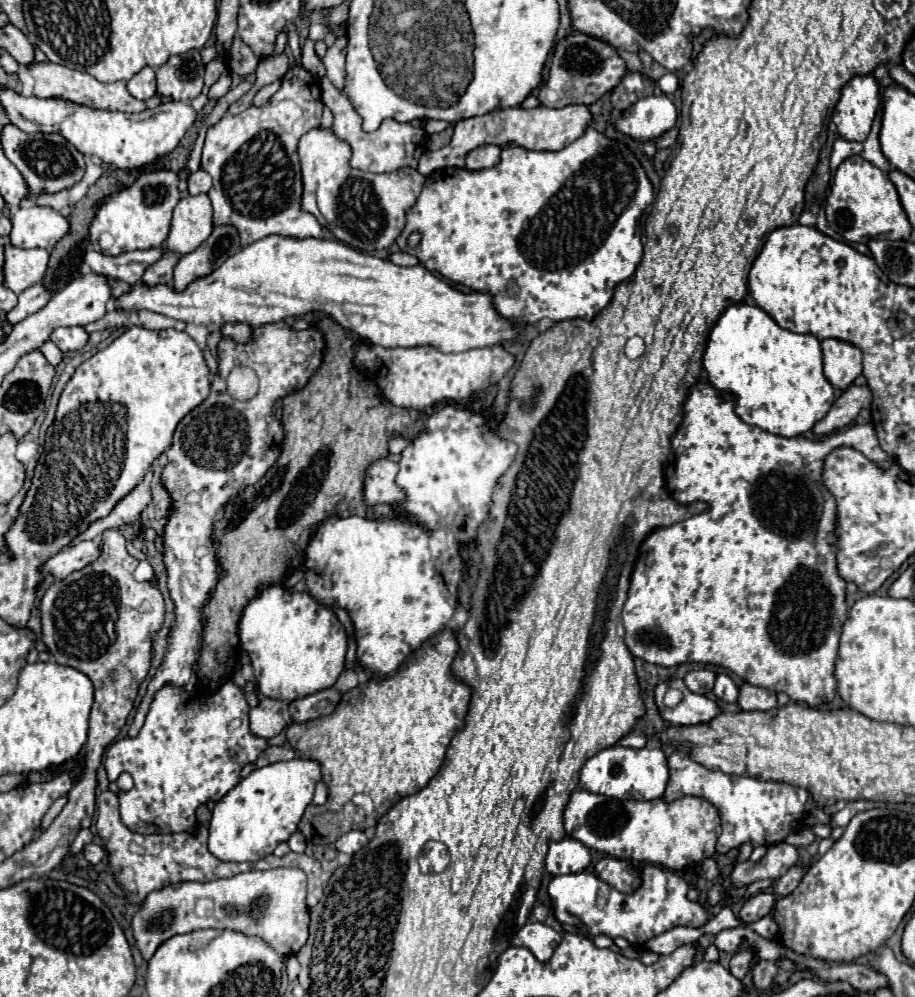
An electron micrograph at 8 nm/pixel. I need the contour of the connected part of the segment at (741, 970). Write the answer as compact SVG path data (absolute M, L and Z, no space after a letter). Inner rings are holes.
M741 948L733 954L731 958L731 964L729 964L729 972L737 978L737 980L743 980L749 972L749 962L753 958L753 952L749 948Z

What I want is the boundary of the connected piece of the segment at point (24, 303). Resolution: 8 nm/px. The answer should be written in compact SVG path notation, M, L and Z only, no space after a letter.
M39 282L39 284L31 286L31 288L27 288L25 292L19 294L17 306L7 312L5 320L9 324L17 324L17 322L25 320L29 314L41 310L47 304L47 300L49 300L49 292L45 292L45 286Z

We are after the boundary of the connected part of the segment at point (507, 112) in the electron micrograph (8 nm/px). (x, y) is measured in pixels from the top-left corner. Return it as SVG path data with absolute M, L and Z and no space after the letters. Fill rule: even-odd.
M569 104L565 108L547 108L547 106L537 106L531 110L525 110L521 106L515 108L499 108L493 112L487 112L483 116L473 116L473 118L465 118L459 120L455 124L455 132L451 142L437 150L437 152L425 152L419 160L419 172L423 176L429 176L433 170L439 168L447 168L447 166L457 166L463 168L465 166L465 156L469 150L481 146L481 144L497 144L497 146L505 146L509 142L517 142L525 148L533 148L533 150L561 150L565 146L569 146L573 140L577 140L591 124L591 110L585 104Z

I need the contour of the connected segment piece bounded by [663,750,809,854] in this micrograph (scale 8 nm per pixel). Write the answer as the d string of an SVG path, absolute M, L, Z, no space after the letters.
M675 750L669 756L669 782L663 800L673 802L683 796L705 798L719 810L723 832L717 840L717 852L721 854L729 852L731 848L739 848L745 842L751 842L753 846L771 846L783 842L805 816L805 802L809 798L803 788L783 782L763 782L751 776L715 772L691 760L687 752Z

